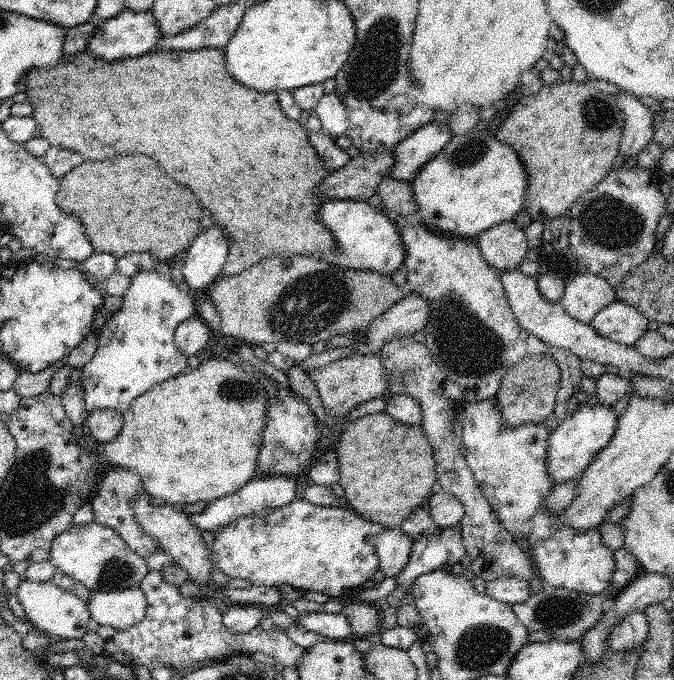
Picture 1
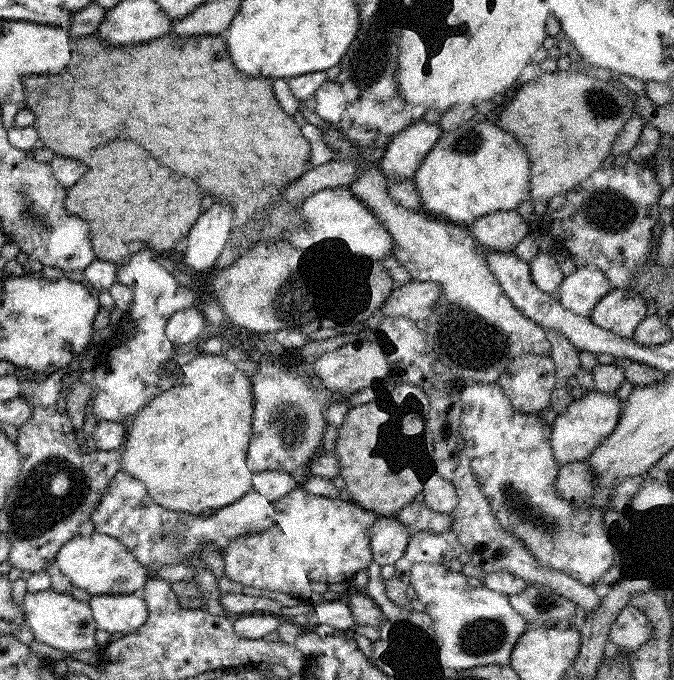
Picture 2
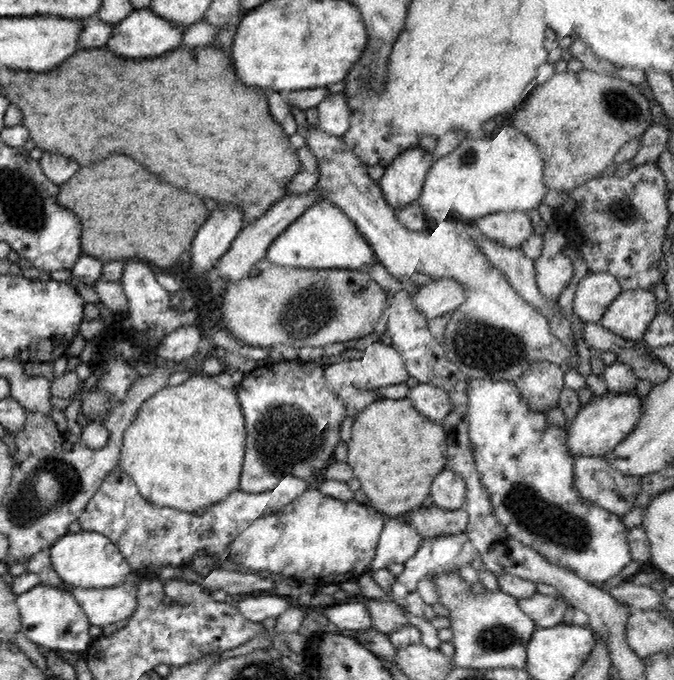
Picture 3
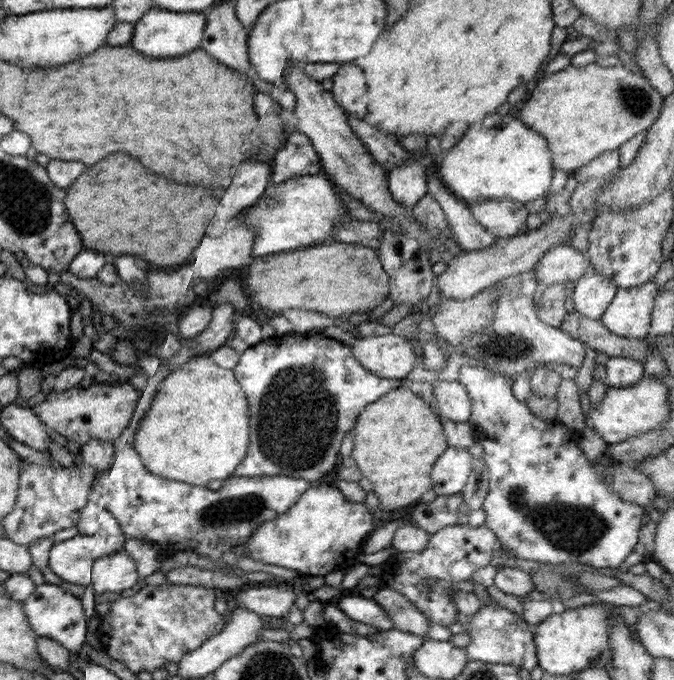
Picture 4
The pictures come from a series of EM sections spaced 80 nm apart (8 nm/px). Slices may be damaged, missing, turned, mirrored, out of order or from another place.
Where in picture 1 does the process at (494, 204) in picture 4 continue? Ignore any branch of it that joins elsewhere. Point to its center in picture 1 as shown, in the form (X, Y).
(504, 247)

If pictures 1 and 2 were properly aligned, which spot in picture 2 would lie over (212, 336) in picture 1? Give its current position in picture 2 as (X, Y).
(208, 326)

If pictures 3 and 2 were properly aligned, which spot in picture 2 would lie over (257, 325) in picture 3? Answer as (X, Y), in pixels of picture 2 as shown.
(258, 307)

